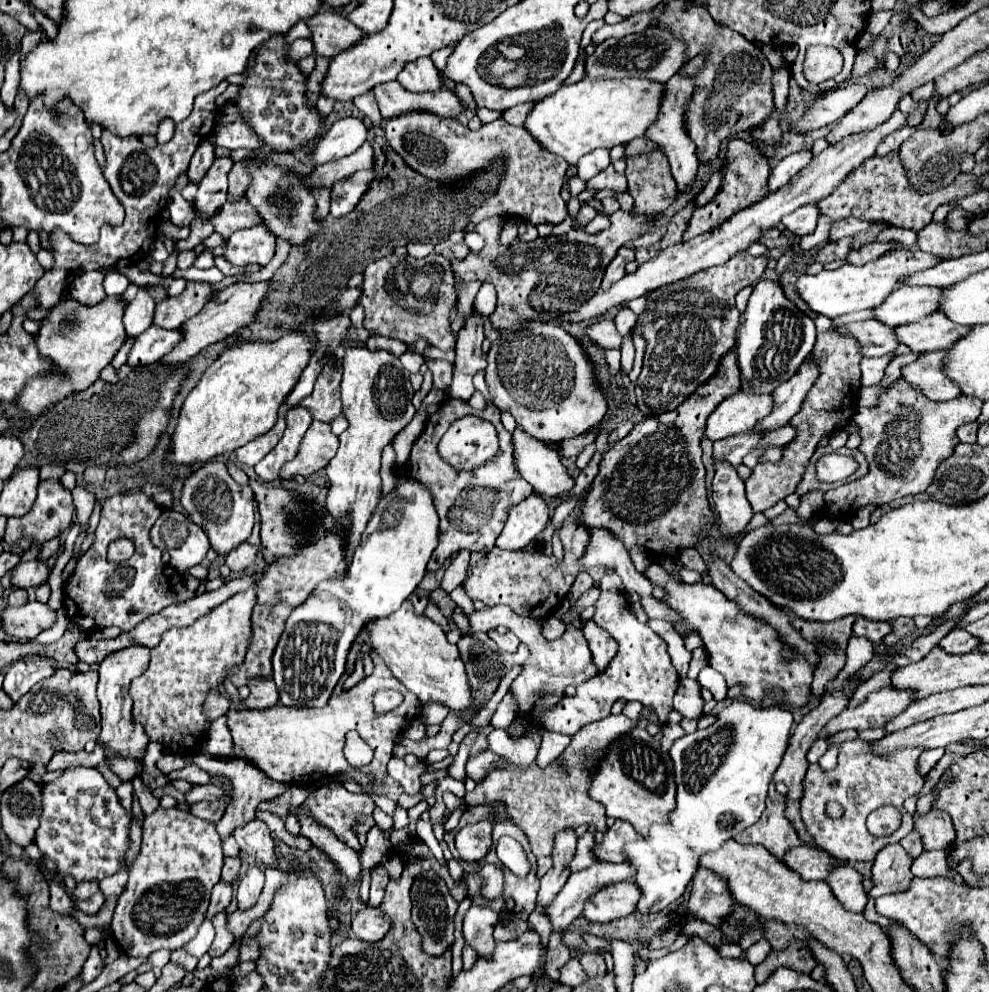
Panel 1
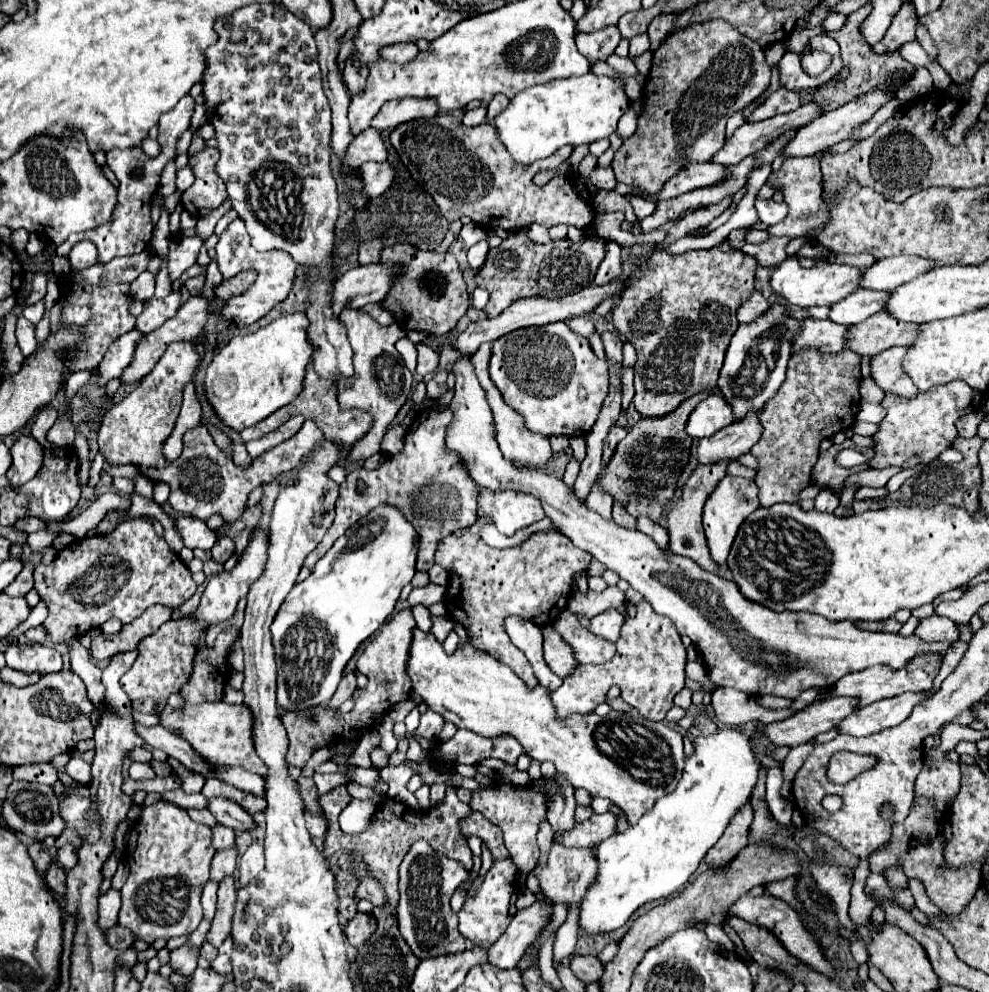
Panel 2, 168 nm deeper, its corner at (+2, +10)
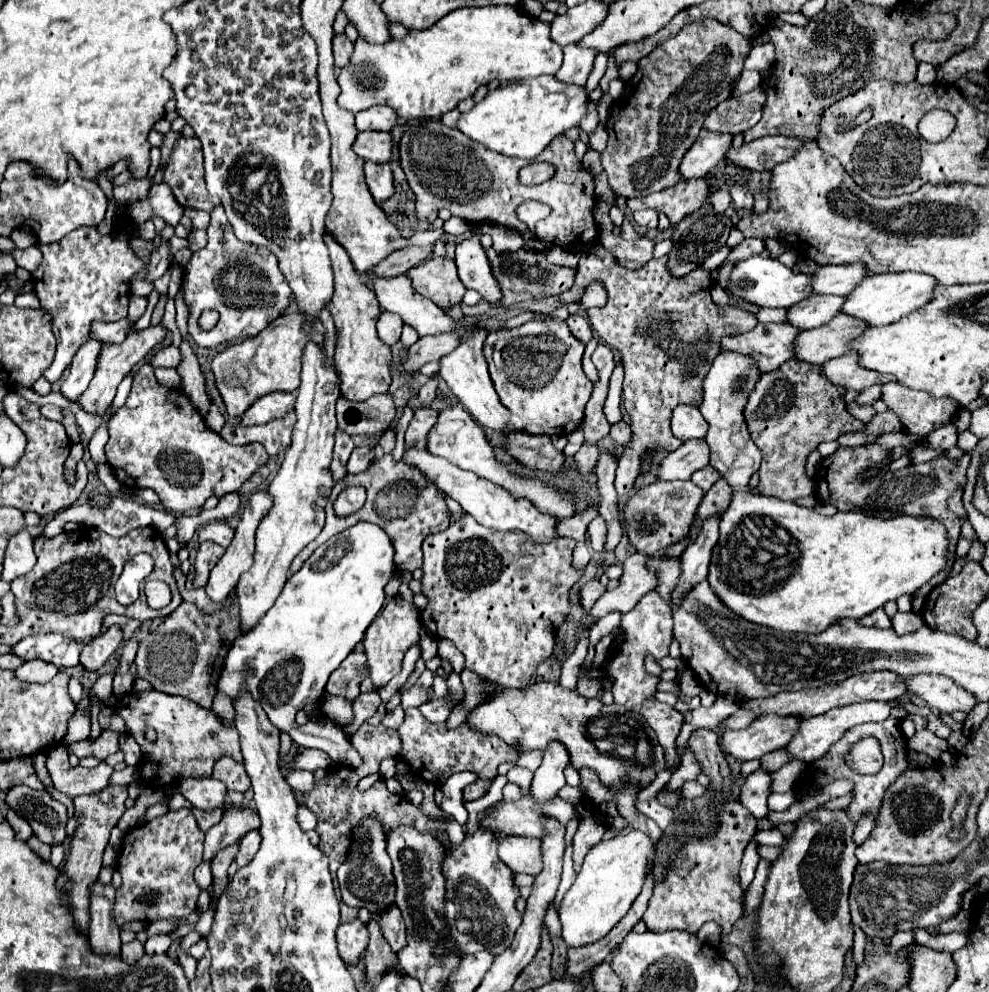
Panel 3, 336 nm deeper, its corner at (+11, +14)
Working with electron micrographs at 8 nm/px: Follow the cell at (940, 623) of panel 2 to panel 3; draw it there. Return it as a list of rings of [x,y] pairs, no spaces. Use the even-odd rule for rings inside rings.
[[[906,612],[906,614],[896,614],[892,618],[892,628],[896,630],[896,634],[908,634],[908,632],[916,632],[916,628],[924,626],[924,618],[916,612]]]

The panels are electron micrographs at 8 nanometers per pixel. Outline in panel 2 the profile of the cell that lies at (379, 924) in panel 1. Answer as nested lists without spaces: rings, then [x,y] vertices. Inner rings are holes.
[[[359,912],[355,918],[351,918],[351,920],[347,922],[347,926],[345,926],[345,936],[347,936],[349,944],[357,948],[357,946],[365,944],[365,942],[371,938],[371,934],[375,932],[375,928],[377,928],[375,918],[369,916],[369,914],[361,914],[361,912]]]

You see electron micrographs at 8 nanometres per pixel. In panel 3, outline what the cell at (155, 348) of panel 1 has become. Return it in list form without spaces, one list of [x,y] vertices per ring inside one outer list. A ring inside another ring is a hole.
[[[88,340],[74,356],[68,376],[62,384],[62,394],[70,400],[76,400],[76,396],[80,396],[80,392],[84,392],[84,388],[88,388],[94,372],[96,372],[96,356],[100,354],[100,340]]]

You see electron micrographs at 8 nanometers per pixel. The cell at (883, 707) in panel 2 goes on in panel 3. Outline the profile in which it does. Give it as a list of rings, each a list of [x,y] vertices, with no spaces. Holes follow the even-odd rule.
[[[858,702],[858,704],[850,704],[848,708],[832,708],[820,716],[814,716],[814,718],[808,718],[802,722],[798,734],[790,740],[788,744],[788,750],[794,758],[802,760],[802,762],[812,762],[816,758],[820,758],[822,754],[828,752],[828,748],[840,740],[840,736],[844,736],[844,732],[848,732],[848,728],[852,726],[858,726],[858,724],[866,724],[868,720],[872,722],[884,722],[888,718],[888,712],[890,712],[890,706],[888,702]]]

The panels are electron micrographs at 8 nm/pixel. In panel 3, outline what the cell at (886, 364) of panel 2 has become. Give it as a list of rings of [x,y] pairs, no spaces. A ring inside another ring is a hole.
[[[846,354],[846,356],[840,356],[836,360],[828,360],[824,366],[822,366],[824,374],[828,380],[832,380],[834,384],[840,384],[844,388],[854,388],[854,390],[864,390],[868,386],[874,386],[874,384],[882,384],[880,380],[880,374],[878,372],[872,372],[868,368],[860,368],[860,360],[856,362],[856,354]]]

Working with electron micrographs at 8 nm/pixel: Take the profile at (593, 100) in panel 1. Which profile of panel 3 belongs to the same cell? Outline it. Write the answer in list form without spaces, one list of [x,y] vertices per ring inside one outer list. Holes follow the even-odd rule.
[[[554,76],[516,80],[500,84],[496,90],[488,92],[486,98],[470,112],[462,114],[458,120],[458,130],[494,152],[530,160],[536,158],[556,136],[576,128],[586,116],[588,104],[590,96],[586,88],[560,84],[560,80]]]

